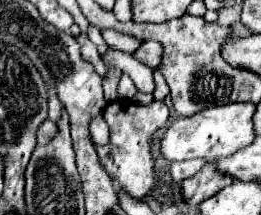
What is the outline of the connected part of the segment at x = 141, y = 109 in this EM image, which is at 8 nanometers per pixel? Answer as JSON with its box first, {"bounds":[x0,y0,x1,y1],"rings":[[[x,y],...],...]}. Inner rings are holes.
{"bounds":[97,100,169,198],"rings":[[[119,100],[107,104],[103,118],[109,124],[111,140],[107,146],[97,146],[99,158],[117,182],[119,188],[127,190],[129,194],[135,194],[135,198],[145,198],[155,190],[155,160],[151,154],[151,144],[153,144],[153,134],[165,126],[169,118],[169,108],[165,102],[151,102],[147,106],[141,106],[131,100]]]}

